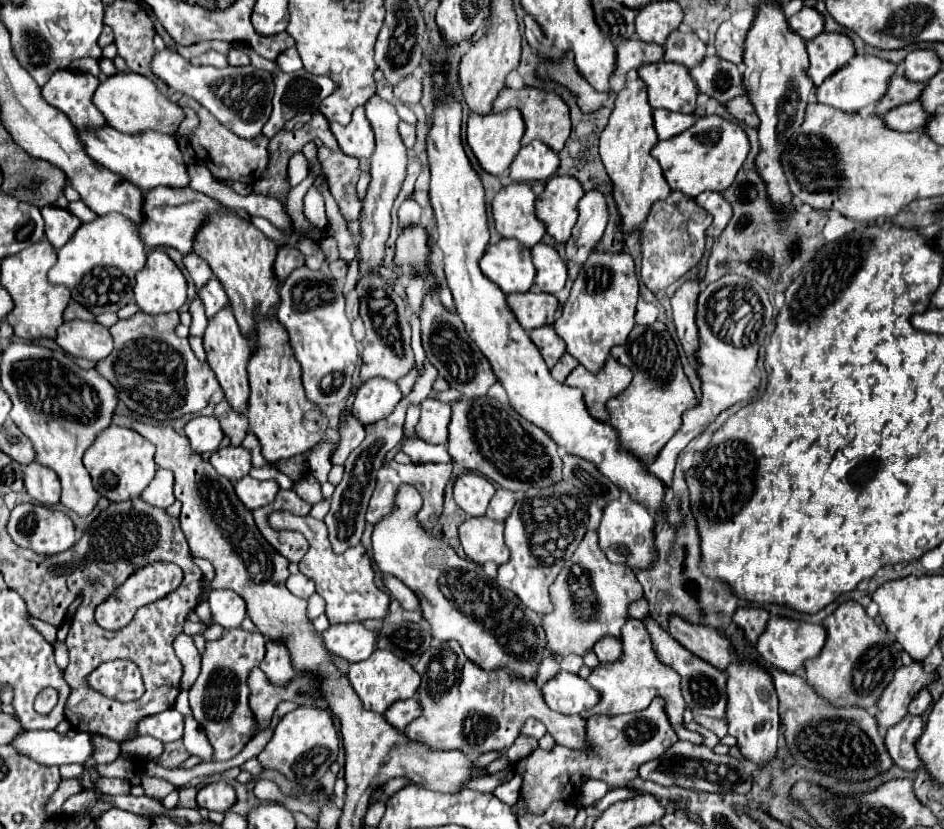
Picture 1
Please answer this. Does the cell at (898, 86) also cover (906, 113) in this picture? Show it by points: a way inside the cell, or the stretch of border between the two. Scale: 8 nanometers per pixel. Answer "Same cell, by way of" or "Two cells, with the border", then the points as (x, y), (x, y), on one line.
Two cells, with the border (881, 117), (891, 108), (918, 100)

